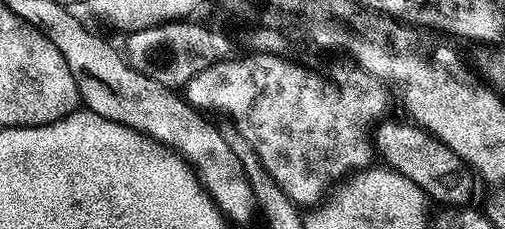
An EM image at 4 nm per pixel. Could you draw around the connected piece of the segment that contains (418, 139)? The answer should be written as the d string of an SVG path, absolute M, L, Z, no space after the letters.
M381 121L374 132L374 144L377 153L393 170L414 180L433 203L448 205L448 208L464 208L476 194L478 178L466 165L463 159L458 158L449 145L442 144L431 133L416 124L407 122Z

